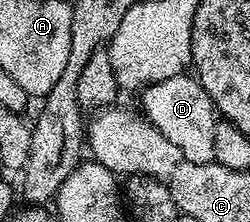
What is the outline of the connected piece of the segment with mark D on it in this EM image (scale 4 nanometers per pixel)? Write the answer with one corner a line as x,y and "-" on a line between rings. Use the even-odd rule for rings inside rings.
184,74
148,84
142,89
141,96
142,115
146,116
158,132
165,134
165,138
169,138
169,142
173,142
177,150
181,150
184,158
198,164
210,164
214,161
213,140
217,123
215,104
194,75

